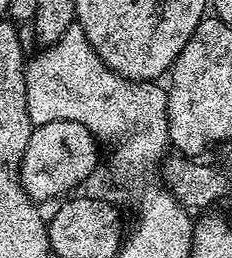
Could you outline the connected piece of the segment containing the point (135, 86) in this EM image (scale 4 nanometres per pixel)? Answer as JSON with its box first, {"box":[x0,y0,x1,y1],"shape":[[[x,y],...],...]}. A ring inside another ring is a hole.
{"box":[25,28,170,168],"shape":[[[69,28],[59,42],[41,50],[34,60],[32,57],[25,65],[25,85],[27,114],[34,126],[47,122],[79,122],[79,126],[87,126],[98,141],[121,140],[117,160],[129,168],[156,165],[166,155],[165,148],[170,147],[166,89],[157,82],[123,80],[109,71],[93,53],[82,28]]]}

